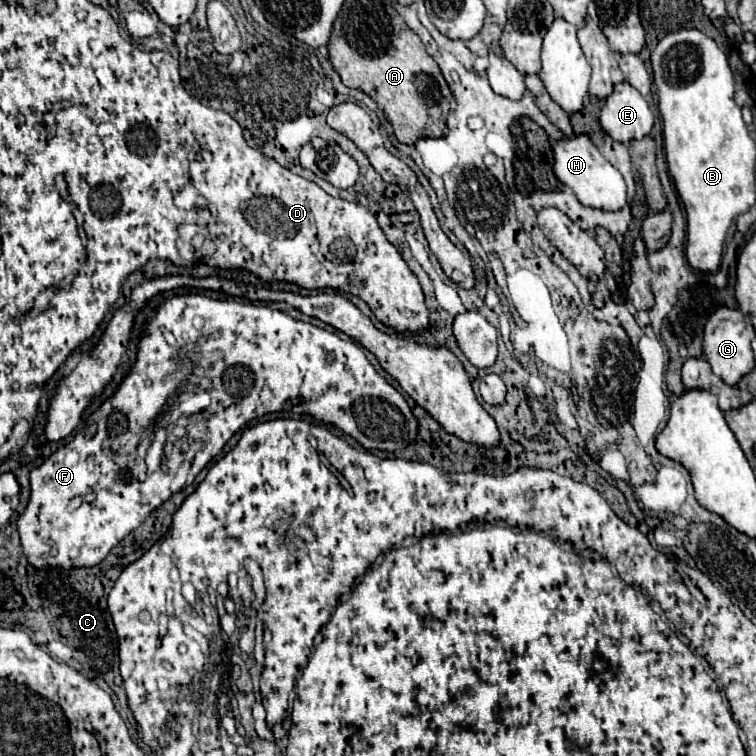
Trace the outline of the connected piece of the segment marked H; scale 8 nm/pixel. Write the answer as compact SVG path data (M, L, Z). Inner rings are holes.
M587 134L561 138L553 146L555 152L555 176L569 186L581 204L591 208L603 208L603 210L621 210L625 206L625 180L617 168L613 168L603 154L597 150L597 146L589 140Z

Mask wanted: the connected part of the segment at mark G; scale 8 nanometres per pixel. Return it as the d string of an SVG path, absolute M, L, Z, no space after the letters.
M717 306L715 312L707 318L707 324L703 328L703 356L711 364L713 374L717 374L723 382L735 386L743 374L751 372L755 368L751 340L755 338L755 330L749 322L745 322L743 314L735 308Z

